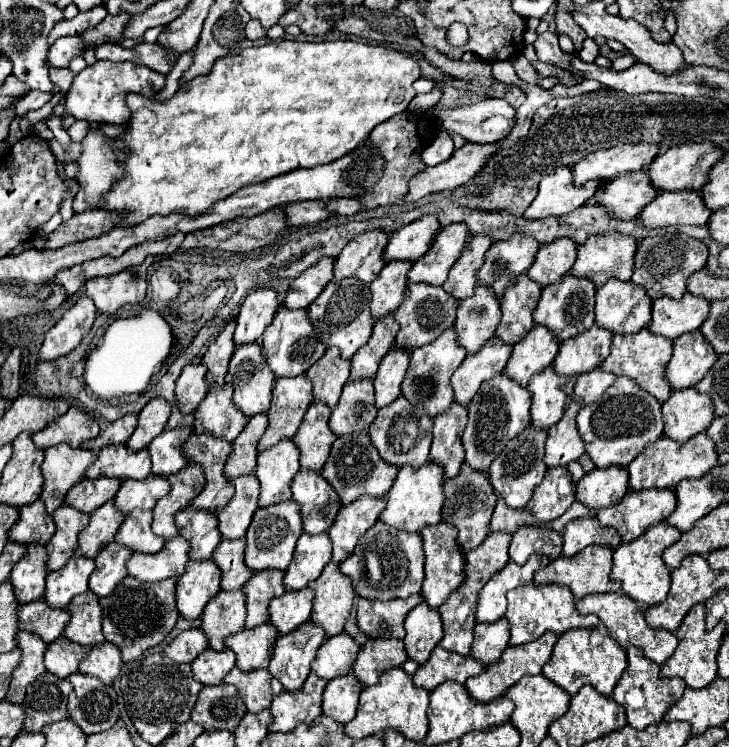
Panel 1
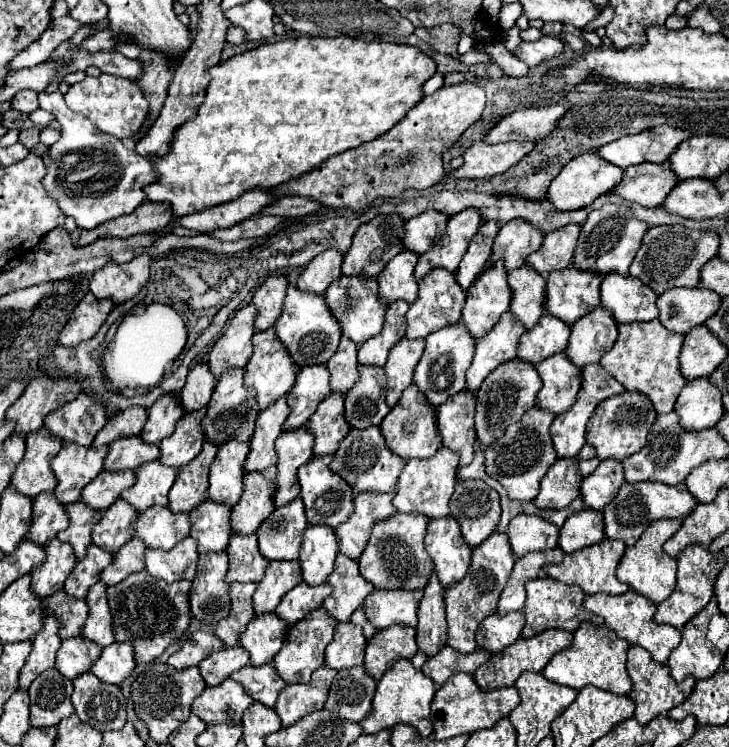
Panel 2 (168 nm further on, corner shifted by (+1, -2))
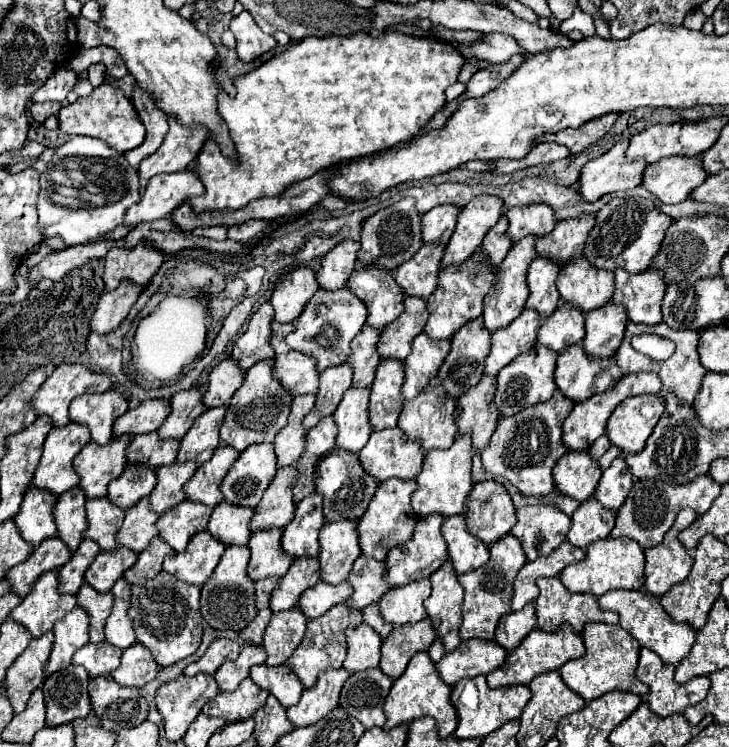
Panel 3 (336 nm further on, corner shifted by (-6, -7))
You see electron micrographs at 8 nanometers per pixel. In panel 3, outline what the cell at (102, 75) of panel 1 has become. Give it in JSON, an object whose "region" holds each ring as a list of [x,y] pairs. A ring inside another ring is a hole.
{"region":[[[107,83],[93,89],[91,95],[65,105],[57,117],[59,117],[59,127],[65,133],[99,137],[99,139],[107,141],[111,147],[115,147],[119,153],[139,147],[145,139],[145,127],[139,121],[139,113],[133,107],[131,99],[127,99],[119,87],[111,87]]]}

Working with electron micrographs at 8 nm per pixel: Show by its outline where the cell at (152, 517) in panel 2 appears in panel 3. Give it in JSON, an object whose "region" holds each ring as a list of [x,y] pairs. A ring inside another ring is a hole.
{"region":[[[179,503],[177,507],[165,511],[159,519],[157,519],[157,531],[159,537],[171,545],[171,549],[175,553],[183,553],[187,547],[187,541],[207,529],[207,519],[211,515],[213,509],[203,507],[201,503]]]}

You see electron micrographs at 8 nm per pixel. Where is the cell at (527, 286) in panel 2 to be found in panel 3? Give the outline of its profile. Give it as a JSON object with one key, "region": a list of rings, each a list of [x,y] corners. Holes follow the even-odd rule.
{"region":[[[543,257],[533,259],[527,271],[527,285],[529,285],[529,299],[525,303],[527,309],[537,311],[543,319],[549,317],[559,303],[559,293],[555,287],[555,279],[559,273],[559,265],[545,261]]]}

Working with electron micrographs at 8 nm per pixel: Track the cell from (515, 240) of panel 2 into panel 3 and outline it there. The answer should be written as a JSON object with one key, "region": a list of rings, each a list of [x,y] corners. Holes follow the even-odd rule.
{"region":[[[531,205],[521,209],[511,209],[505,213],[509,219],[507,235],[513,243],[521,241],[527,235],[543,237],[549,235],[555,227],[555,215],[547,205]]]}

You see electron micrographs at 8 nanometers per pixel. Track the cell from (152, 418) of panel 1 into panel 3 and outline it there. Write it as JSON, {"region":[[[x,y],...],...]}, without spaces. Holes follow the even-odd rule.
{"region":[[[187,389],[177,391],[171,397],[171,413],[157,429],[159,439],[177,439],[177,441],[183,439],[183,435],[191,429],[193,419],[205,411],[201,395],[203,395],[201,389]]]}

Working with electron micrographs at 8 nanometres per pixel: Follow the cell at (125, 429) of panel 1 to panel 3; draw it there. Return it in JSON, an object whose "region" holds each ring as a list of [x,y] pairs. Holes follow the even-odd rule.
{"region":[[[163,399],[143,401],[139,407],[129,409],[113,423],[113,437],[123,437],[123,435],[133,437],[139,433],[157,431],[165,415],[169,415],[169,401]]]}

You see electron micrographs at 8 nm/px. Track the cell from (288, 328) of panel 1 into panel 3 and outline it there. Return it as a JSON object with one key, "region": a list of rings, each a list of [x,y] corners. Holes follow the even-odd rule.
{"region":[[[347,287],[333,293],[319,289],[305,305],[303,313],[297,317],[295,331],[289,333],[285,341],[295,351],[301,351],[311,357],[315,357],[315,349],[317,349],[317,369],[323,371],[325,367],[341,365],[347,361],[347,357],[351,355],[349,343],[361,331],[361,327],[365,325],[365,319],[367,319],[367,307]]]}

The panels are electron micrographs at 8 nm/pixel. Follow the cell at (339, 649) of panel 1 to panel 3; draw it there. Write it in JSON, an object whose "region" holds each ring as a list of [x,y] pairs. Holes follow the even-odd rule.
{"region":[[[361,623],[359,627],[345,631],[345,637],[347,637],[347,657],[343,667],[349,673],[365,671],[379,665],[381,637],[367,623]]]}

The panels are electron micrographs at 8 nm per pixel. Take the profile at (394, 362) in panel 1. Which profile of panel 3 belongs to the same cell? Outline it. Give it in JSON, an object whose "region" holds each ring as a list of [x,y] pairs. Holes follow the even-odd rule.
{"region":[[[417,335],[411,343],[413,351],[403,361],[405,363],[405,383],[403,383],[403,397],[405,401],[411,401],[417,397],[431,377],[435,377],[435,371],[439,369],[439,363],[447,357],[451,341],[435,341],[427,335]]]}

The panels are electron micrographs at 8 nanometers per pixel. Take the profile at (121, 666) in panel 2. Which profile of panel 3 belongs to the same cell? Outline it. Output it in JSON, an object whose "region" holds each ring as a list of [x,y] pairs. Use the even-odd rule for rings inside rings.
{"region":[[[133,643],[127,647],[121,655],[121,663],[115,673],[111,673],[111,679],[125,687],[143,687],[157,675],[157,663],[151,657],[151,651],[147,651],[141,643]]]}

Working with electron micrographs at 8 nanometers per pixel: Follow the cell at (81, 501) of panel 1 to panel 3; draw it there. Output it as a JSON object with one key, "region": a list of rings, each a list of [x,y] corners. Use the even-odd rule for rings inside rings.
{"region":[[[127,465],[125,471],[109,483],[107,499],[121,507],[129,509],[139,499],[147,497],[155,487],[155,473],[153,469],[147,469],[143,465]]]}

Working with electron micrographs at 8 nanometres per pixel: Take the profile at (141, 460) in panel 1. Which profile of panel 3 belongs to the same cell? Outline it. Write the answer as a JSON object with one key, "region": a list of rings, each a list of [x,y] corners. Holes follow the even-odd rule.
{"region":[[[157,433],[135,435],[127,447],[127,463],[157,469],[161,465],[175,463],[177,449],[179,441],[161,441]]]}

